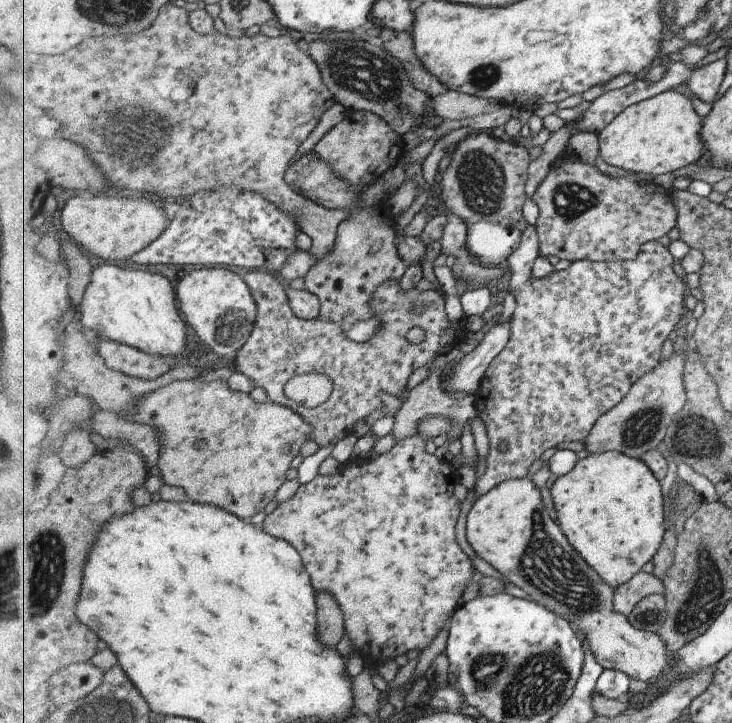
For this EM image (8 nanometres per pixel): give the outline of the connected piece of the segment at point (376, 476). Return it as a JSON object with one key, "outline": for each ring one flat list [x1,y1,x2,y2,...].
{"outline":[[419,434,409,436,405,440,398,441,392,449,381,453,374,460,351,458,345,465,339,466,337,472,328,476,315,476,311,482,300,485,296,493,288,501,280,503,261,524,265,532,269,532,271,536,289,541,289,544,300,552,305,568,309,568,309,574,313,576,313,586,319,590,319,593,327,592,339,602,345,617,345,636,351,640,351,648,356,654,361,657,370,652,373,654,375,663,381,665,386,659,394,660,407,652,429,648,463,603,463,594,469,583,478,578,471,558,463,552,463,548,457,542,457,530,455,530,461,516,461,503,455,497,455,488,461,482,461,474,451,466,451,462,445,462,434,454,429,454,425,450,425,441]]}

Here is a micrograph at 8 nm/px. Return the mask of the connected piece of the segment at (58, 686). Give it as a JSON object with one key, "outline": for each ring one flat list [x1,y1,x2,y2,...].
{"outline":[[91,661,74,663,54,674,50,681,52,706,61,706,69,702,78,702,89,697,103,684,106,676,104,669,98,668]]}

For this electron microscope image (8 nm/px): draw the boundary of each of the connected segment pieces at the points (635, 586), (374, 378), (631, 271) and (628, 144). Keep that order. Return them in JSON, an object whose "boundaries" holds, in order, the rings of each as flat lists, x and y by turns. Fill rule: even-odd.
{"boundaries":[[[641,571,637,576,633,576,627,584,617,588,614,602,615,610,627,617,631,616,635,606,643,598,653,594,663,594,665,596,663,581,659,580,657,576,653,576,652,573]],[[247,270,243,277,255,296,258,317,251,338,232,359,230,369,248,376,257,388,265,390,274,403,292,408,311,422,311,440,317,442,320,448,338,443,347,434,355,434,355,426,361,420,367,420,373,412,385,406,378,396,383,396,385,392,396,397,409,393,407,384,415,370,430,364,439,352,457,348,457,344,467,336,463,325,449,320,447,300,439,287,421,293,419,290,403,292,402,282,397,280,381,284,371,300,371,308,375,317,381,320,381,328,377,336,361,343,347,338,346,330,337,322,322,317,305,320,297,316,289,302,284,282,279,283,275,274],[417,304,423,307,419,314,411,310],[417,327,425,332,425,339,413,344,407,334],[311,373,327,375,334,382,329,400,315,408,303,406,286,395,288,382,296,376]],[[529,225,524,232,524,239,521,246,508,259,511,269,511,278,508,292,511,292,516,300,516,308,510,318,511,340,505,346,505,350,491,362,487,369,486,376,481,383,479,392,475,395,477,402,475,406,480,412,479,417,486,427,489,436,489,448,486,462,486,471,476,482,477,496,487,494,492,488,506,480,517,480,529,476,531,466,543,458,543,454,559,444,567,442,583,441,587,439,595,423,606,412,621,404,621,400,631,392,633,384,643,378,645,374,651,374,661,360,663,344,669,338,673,338,674,328,679,325,679,320,686,312,684,304,689,286,685,280,679,278,679,274,673,270,672,263,675,261,671,252,667,249,666,241,651,241,644,245,635,260,619,260,619,262,599,262,592,260,576,260,569,267,562,271,554,271,547,278,533,278,533,264,540,255,540,238,536,225],[501,444,507,444,507,450,501,450]],[[669,89,628,106,612,119,597,134,598,154,610,166,659,176,685,168,703,156,705,144,701,132,703,119,697,114,691,97,677,92,677,89]]]}

